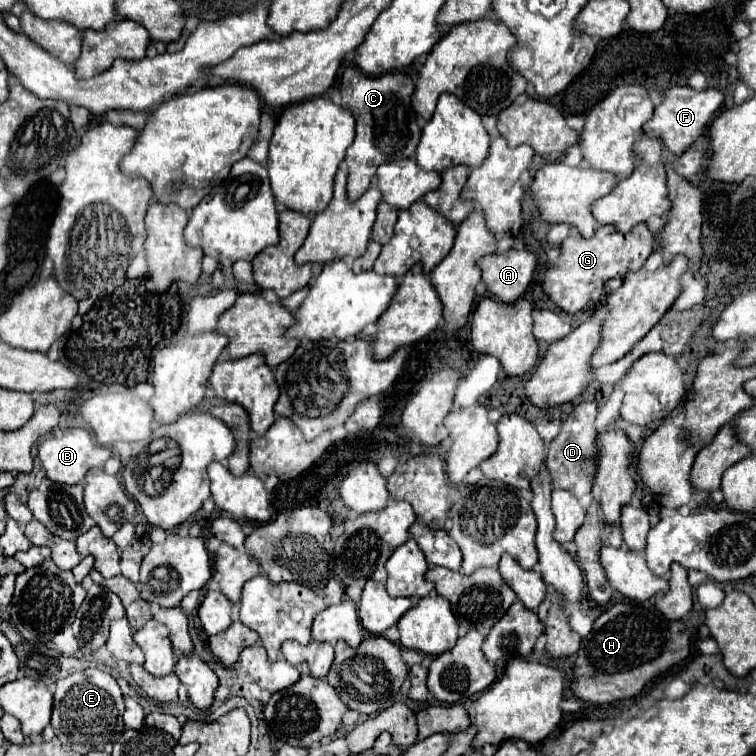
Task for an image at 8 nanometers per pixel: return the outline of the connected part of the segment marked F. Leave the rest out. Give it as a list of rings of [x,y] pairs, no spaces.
[[[674,86],[674,88],[668,88],[664,92],[664,100],[654,110],[654,118],[646,124],[646,134],[660,136],[664,140],[666,148],[672,154],[680,156],[700,136],[708,134],[710,122],[714,120],[716,112],[722,108],[722,104],[724,104],[724,94],[720,90],[716,90],[716,88],[708,88],[704,92],[696,92],[690,86]]]

